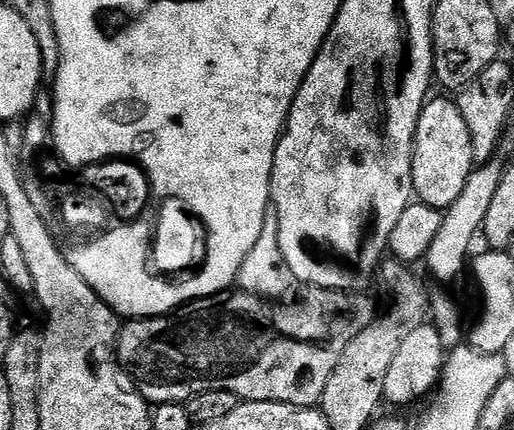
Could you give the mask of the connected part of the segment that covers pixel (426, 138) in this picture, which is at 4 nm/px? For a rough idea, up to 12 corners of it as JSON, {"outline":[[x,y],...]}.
{"outline":[[456,99],[424,104],[412,146],[415,198],[441,213],[476,163]]}

